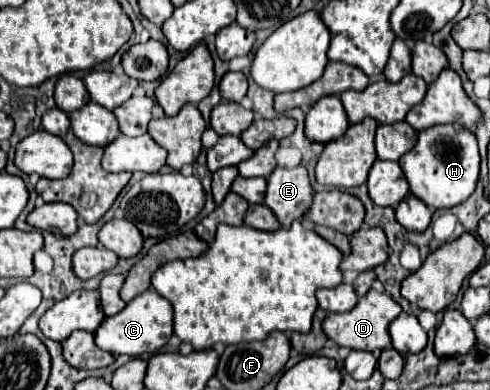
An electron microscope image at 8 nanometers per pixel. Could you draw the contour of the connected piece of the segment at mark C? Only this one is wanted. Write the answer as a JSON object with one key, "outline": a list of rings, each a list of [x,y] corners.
{"outline":[[[152,288],[148,292],[142,292],[134,300],[130,300],[122,312],[104,318],[102,326],[94,332],[94,340],[98,348],[114,356],[128,354],[134,358],[144,352],[154,354],[156,350],[168,344],[170,336],[172,336],[172,306]]]}

